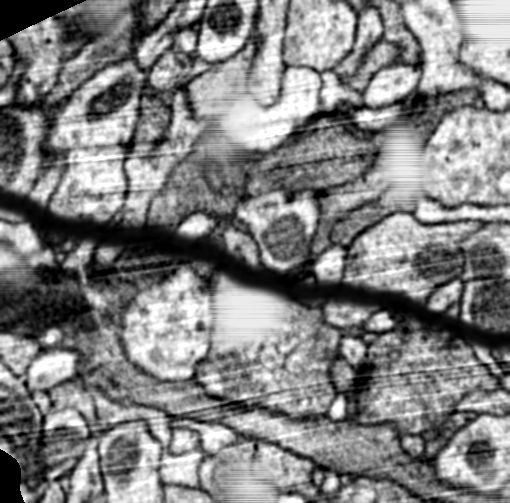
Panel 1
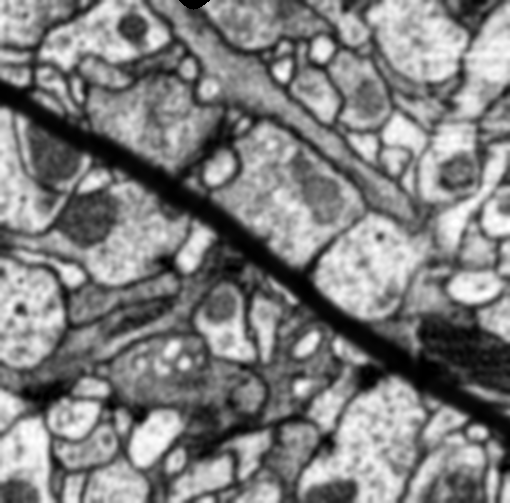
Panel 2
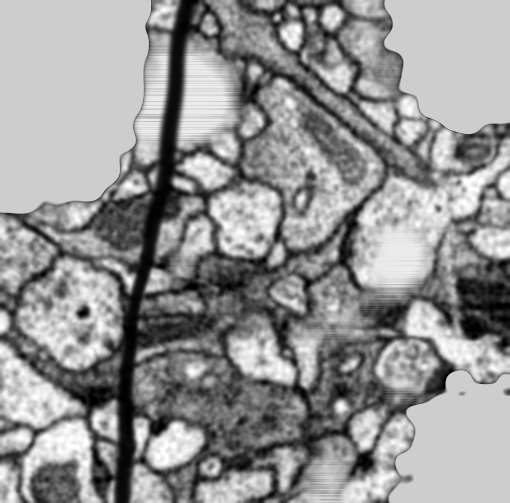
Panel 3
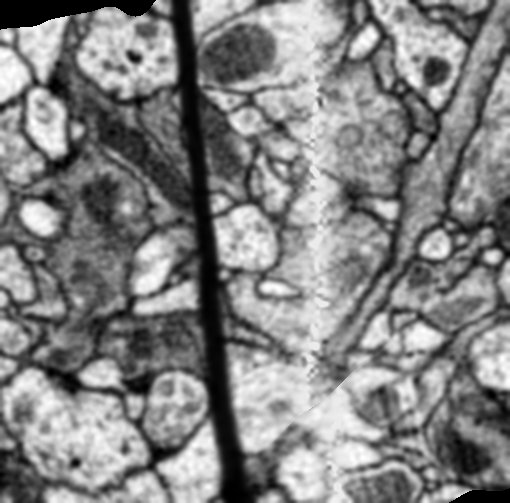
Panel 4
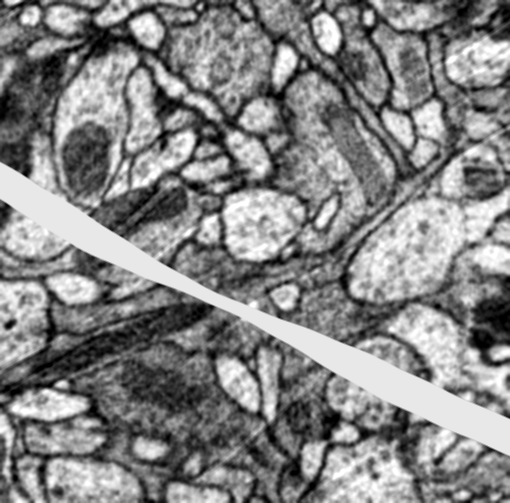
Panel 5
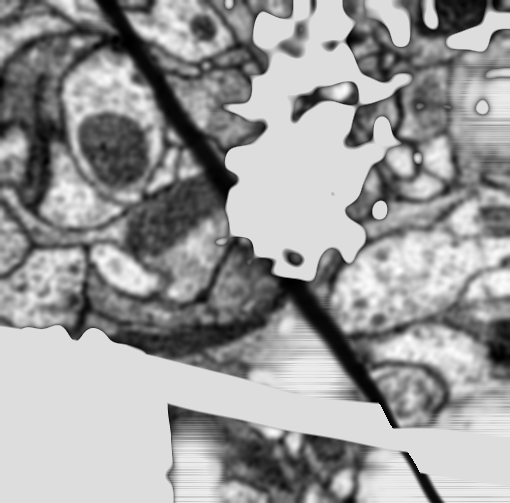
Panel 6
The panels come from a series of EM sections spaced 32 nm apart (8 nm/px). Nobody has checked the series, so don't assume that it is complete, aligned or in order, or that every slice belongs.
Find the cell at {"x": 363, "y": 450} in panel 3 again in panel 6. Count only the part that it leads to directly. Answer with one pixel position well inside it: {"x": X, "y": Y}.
{"x": 342, "y": 484}

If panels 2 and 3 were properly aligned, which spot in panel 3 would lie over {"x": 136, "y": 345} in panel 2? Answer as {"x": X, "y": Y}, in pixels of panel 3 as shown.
{"x": 157, "y": 359}

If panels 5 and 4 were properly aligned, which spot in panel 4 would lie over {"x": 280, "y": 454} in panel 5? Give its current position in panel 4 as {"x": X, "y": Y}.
{"x": 96, "y": 337}

